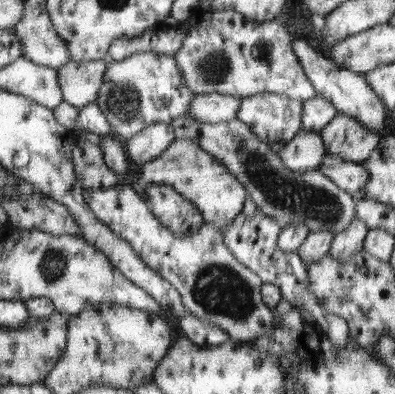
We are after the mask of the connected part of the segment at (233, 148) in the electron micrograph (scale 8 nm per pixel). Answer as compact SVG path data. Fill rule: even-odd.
M188 115L177 117L170 123L177 139L194 140L204 151L214 155L224 167L244 185L252 201L266 217L276 219L281 228L286 225L306 225L310 232L335 228L335 233L345 231L356 216L355 195L330 181L318 169L298 174L281 160L280 153L263 141L242 121L206 123L194 121Z

